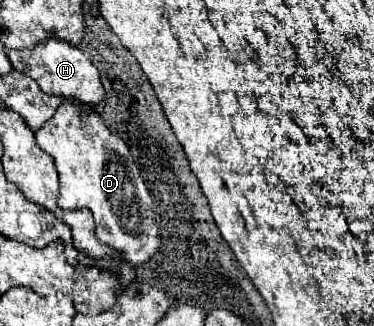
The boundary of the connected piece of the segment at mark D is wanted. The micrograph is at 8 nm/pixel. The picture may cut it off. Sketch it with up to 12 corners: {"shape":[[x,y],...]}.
{"shape":[[64,98],[36,142],[58,206],[88,208],[132,266],[158,250],[152,196],[122,138]]}

